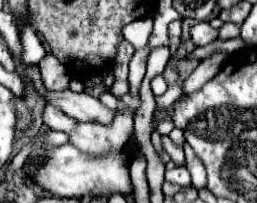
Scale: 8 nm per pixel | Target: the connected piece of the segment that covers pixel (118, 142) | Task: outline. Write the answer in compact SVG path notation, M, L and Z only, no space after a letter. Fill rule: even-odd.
M44 104L42 120L50 130L60 130L70 136L70 142L84 152L104 154L108 150L118 150L126 146L132 132L134 108L122 108L110 126L100 126L96 122L78 122L66 116L58 106Z

